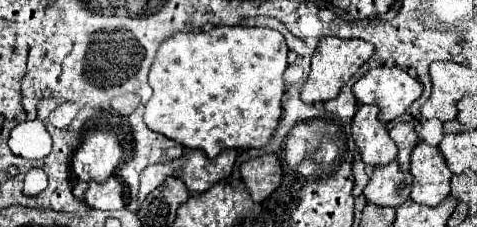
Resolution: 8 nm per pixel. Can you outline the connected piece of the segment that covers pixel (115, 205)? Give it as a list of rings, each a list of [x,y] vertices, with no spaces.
[[[109,177],[101,185],[89,181],[85,201],[93,209],[109,209],[109,211],[123,209],[125,207],[125,203],[123,203],[123,185],[119,183],[117,177]]]

